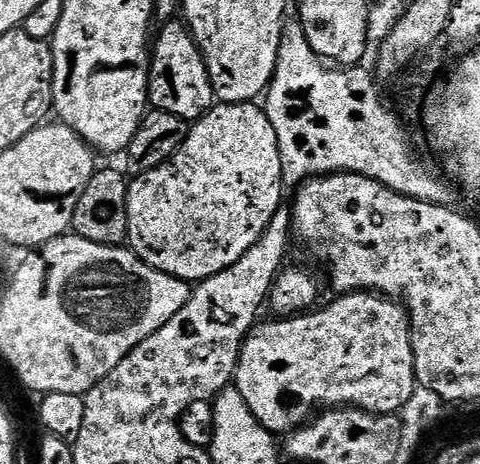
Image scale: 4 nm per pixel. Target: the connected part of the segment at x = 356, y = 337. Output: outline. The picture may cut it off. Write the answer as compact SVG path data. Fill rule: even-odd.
M349 292L337 295L335 298L337 300L333 304L326 305L321 312L312 310L307 314L298 316L272 318L269 319L269 324L257 323L252 331L248 333L247 338L244 339L244 345L240 347L240 357L236 363L234 387L242 394L246 406L250 406L254 418L258 418L260 425L273 434L281 434L280 432L291 434L297 428L309 423L310 417L317 410L331 410L341 406L351 406L359 408L361 412L373 414L396 414L410 400L411 395L414 394L418 387L416 383L416 367L414 366L414 350L412 349L412 329L407 311L395 299L385 298L371 292Z

